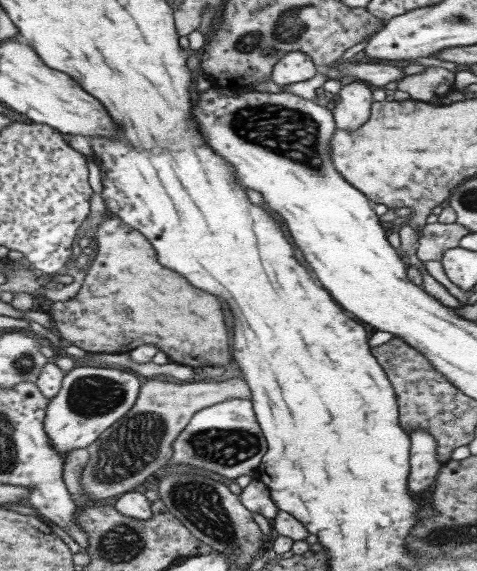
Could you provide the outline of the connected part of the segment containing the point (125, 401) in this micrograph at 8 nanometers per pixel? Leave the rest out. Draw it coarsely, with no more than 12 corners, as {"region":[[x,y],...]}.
{"region":[[66,372],[43,428],[59,455],[86,448],[134,406],[134,374]]}

